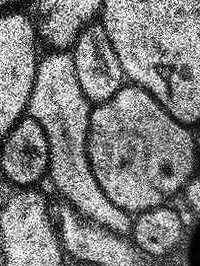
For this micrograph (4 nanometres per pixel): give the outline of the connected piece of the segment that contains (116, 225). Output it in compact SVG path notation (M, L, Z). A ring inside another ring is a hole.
M49 50L39 56L34 73L34 89L30 89L30 101L27 114L42 125L46 133L46 142L50 145L47 182L56 186L63 202L72 207L84 219L115 235L131 232L133 216L118 209L94 177L88 160L88 126L93 106L88 103L81 86L78 85L74 69L74 57L71 50Z

